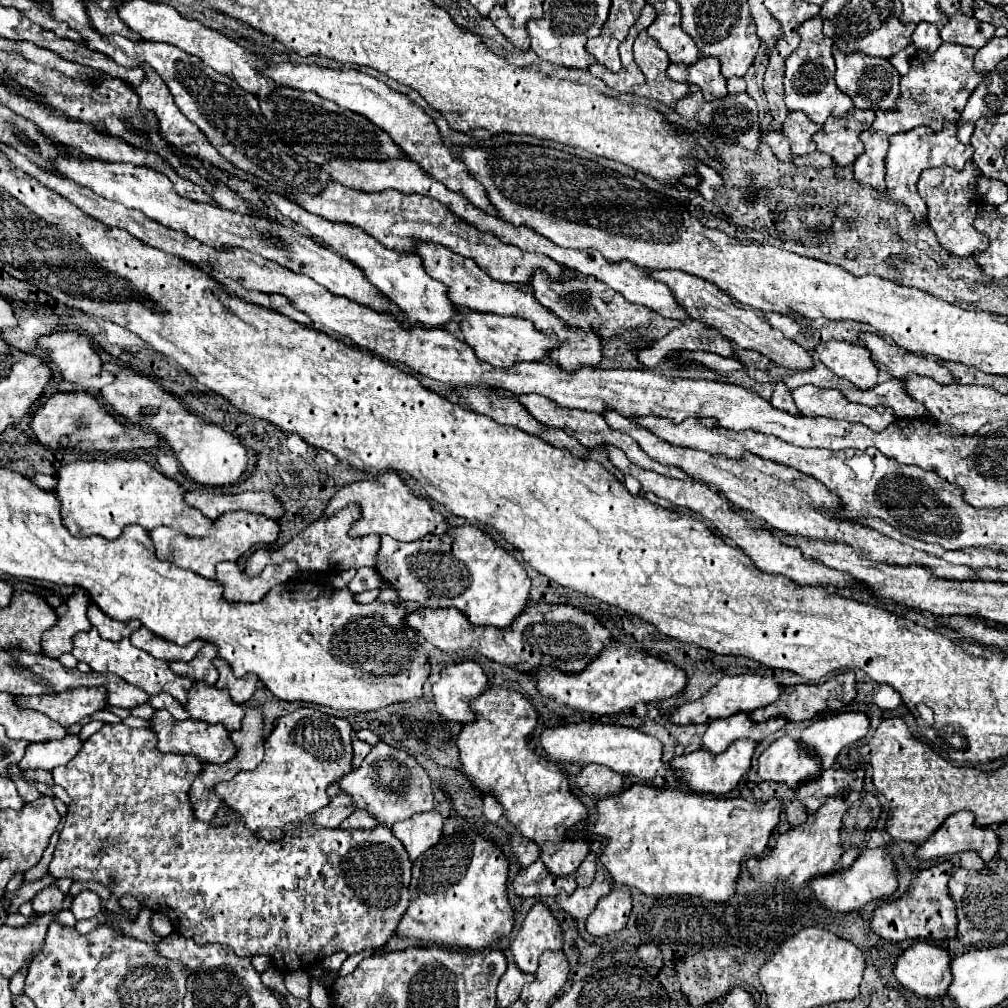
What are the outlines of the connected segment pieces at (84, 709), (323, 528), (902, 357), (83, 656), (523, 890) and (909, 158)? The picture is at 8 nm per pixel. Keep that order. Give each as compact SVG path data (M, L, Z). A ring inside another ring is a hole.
M69 688L63 692L55 692L51 696L15 696L15 704L25 710L37 710L49 716L51 720L59 722L61 726L69 728L75 722L81 722L85 716L91 716L97 710L105 708L103 690L99 688Z
M345 506L335 512L331 518L321 518L309 524L301 534L283 544L277 554L281 560L291 560L297 564L299 572L319 572L319 574L337 574L349 568L375 566L375 554L379 550L379 536L363 536L351 538L347 532L353 520L359 518L357 506Z
M869 332L859 334L859 340L871 352L871 360L875 362L875 366L879 370L891 372L899 380L907 378L909 374L919 374L919 376L933 378L939 384L951 384L953 382L951 372L945 370L943 366L939 366L937 360L931 356L915 356L907 350L901 350L889 338L869 334Z
M95 628L87 630L87 632L77 632L73 636L73 656L79 660L79 662L85 662L91 666L93 672L103 672L103 674L117 674L119 678L123 678L125 682L141 688L143 692L147 692L149 696L155 696L159 692L167 692L171 694L175 700L179 700L181 704L187 702L187 692L193 684L191 678L183 678L183 676L177 676L169 670L169 662L163 662L163 660L157 660L153 658L151 654L131 646L129 638L121 638L119 642L111 642L111 640L103 640Z
M533 862L531 866L523 868L515 880L513 880L513 890L521 898L555 898L559 892L573 892L577 888L575 878L555 878L547 874L543 862Z
M947 124L941 132L931 132L929 128L913 128L911 132L903 132L903 134L895 134L891 136L891 146L887 152L887 160L885 160L885 182L887 182L887 194L909 208L909 212L913 214L913 222L921 224L927 220L927 208L925 202L919 198L915 184L917 184L917 176L921 170L925 168L941 168L941 166L951 166L955 170L963 170L965 162L973 156L971 146L963 146L957 140L957 126L955 124Z

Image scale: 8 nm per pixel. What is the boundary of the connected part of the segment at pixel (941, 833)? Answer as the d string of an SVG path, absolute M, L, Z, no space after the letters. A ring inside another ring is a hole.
M959 812L949 816L939 826L939 830L915 850L915 858L937 860L943 856L973 850L983 860L991 860L997 854L997 846L999 840L993 828L975 826L971 812Z

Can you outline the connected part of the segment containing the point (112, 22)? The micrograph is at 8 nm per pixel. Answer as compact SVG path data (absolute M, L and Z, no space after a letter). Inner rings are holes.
M87 4L87 10L91 10L91 8L97 10L97 18L95 18L95 20L99 20L99 22L95 22L95 26L97 26L97 30L99 30L101 34L113 34L113 32L119 32L119 34L129 36L129 38L135 38L135 40L141 38L141 36L137 36L135 32L127 30L127 26L123 26L123 20L121 20L119 16L115 16L113 10L105 12L105 10L99 10L95 4Z

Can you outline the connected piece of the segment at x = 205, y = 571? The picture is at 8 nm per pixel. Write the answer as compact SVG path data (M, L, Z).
M227 512L221 518L213 520L211 530L203 538L187 538L185 534L175 534L175 530L167 526L157 526L149 532L153 544L155 544L155 554L159 560L167 560L179 568L193 570L195 574L203 578L213 578L215 564L223 560L235 562L241 554L249 552L255 544L257 546L267 546L277 540L279 534L279 524L277 520L263 518L257 514L247 514L247 512Z

